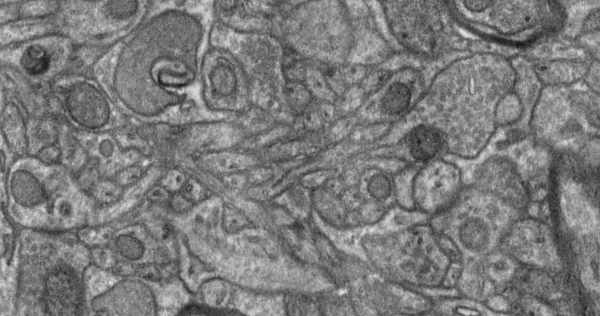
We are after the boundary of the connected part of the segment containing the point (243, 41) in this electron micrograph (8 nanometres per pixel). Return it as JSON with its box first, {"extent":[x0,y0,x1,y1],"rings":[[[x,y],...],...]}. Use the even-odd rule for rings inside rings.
{"extent":[209,19,298,125],"rings":[[[217,19],[212,26],[209,43],[211,48],[228,51],[239,62],[248,79],[251,105],[269,113],[277,124],[298,125],[298,116],[291,108],[285,91],[287,78],[282,62],[287,50],[281,40],[269,33],[241,32]]]}

